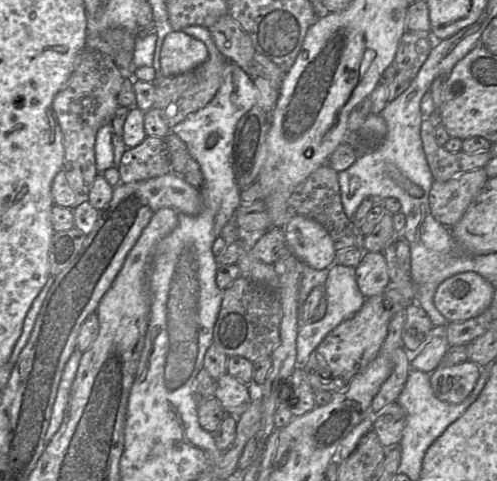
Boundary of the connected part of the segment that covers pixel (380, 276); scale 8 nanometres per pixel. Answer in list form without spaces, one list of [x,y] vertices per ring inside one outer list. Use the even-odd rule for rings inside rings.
[[[364,252],[355,268],[358,287],[367,299],[383,293],[390,285],[385,256],[382,252]]]

